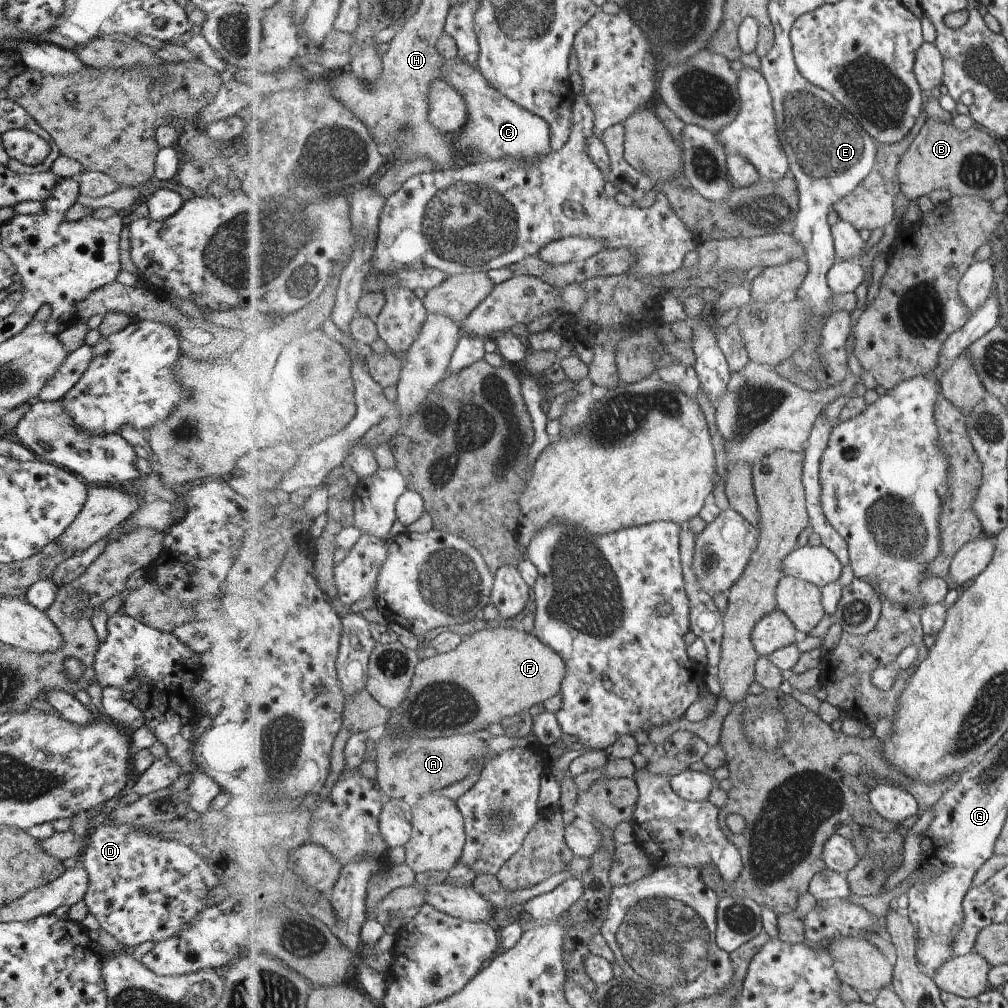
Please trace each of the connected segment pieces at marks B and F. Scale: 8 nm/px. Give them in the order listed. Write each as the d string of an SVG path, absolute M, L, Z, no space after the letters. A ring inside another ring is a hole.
M927 118L901 159L899 172L902 191L913 201L933 190L948 190L952 196L980 196L989 202L1006 194L1006 170L999 142L976 125L963 131Z
M499 626L496 629L485 629L475 634L472 634L451 652L437 653L432 657L421 657L419 664L416 666L416 673L414 676L413 684L409 689L407 698L397 708L389 710L390 717L385 723L385 730L383 736L387 737L387 733L392 733L393 737L399 737L401 740L412 741L415 737L423 739L436 739L441 737L449 737L453 735L468 735L477 730L486 729L489 724L495 724L495 722L501 723L507 717L514 717L521 714L523 711L528 711L529 708L537 706L537 704L543 704L545 700L552 699L556 694L562 692L562 684L566 675L566 664L563 658L559 656L549 645L544 645L535 634L527 633L520 626L515 628L502 628Z

